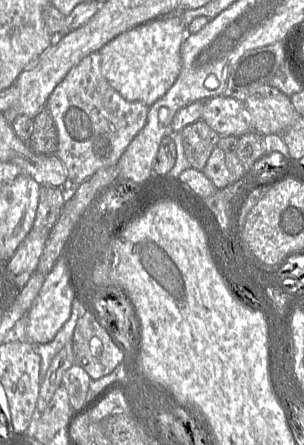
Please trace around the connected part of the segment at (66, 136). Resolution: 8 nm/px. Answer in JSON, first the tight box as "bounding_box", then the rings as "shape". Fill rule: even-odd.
{"bounding_box":[46,52,149,187],"shape":[[[99,52],[84,57],[54,88],[46,103],[57,130],[56,156],[67,170],[70,187],[78,186],[99,169],[116,166],[147,120],[149,106],[125,100],[108,84],[100,66]]]}

